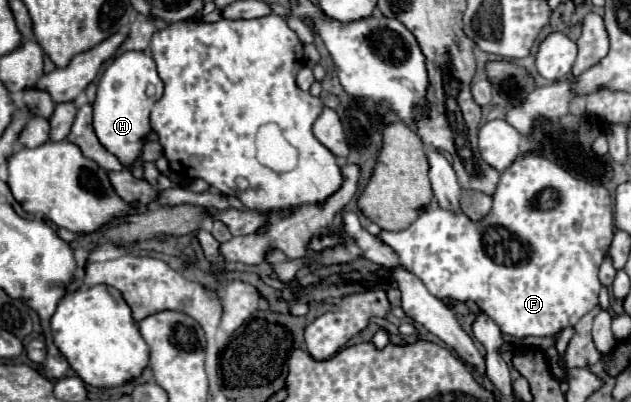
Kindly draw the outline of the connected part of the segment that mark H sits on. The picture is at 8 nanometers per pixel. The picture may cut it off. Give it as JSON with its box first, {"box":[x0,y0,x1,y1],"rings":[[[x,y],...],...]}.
{"box":[93,52,163,166],"rings":[[[123,52],[115,56],[97,84],[97,100],[93,104],[93,128],[99,142],[113,152],[123,166],[133,164],[143,148],[143,136],[151,132],[149,112],[163,94],[163,82],[155,68],[155,60],[145,52]]]}

